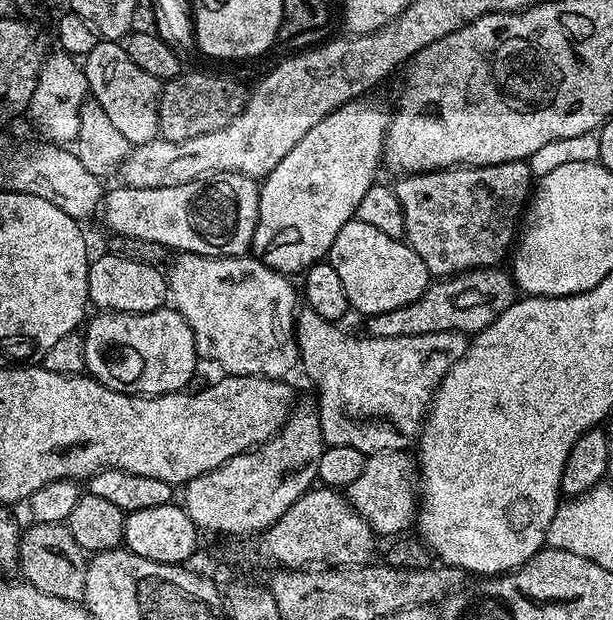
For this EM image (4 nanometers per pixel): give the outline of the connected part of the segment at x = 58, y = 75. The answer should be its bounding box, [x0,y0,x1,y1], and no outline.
[27,50,88,146]

